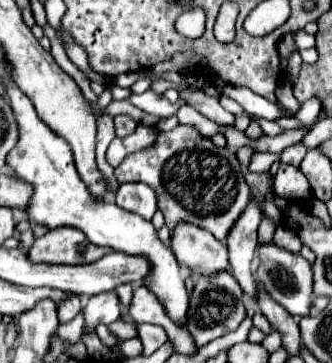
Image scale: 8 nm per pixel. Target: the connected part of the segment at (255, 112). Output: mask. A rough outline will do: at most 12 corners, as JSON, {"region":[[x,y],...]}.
{"region":[[225,86],[251,116],[273,120],[285,116],[279,102],[271,102],[247,88]]}

